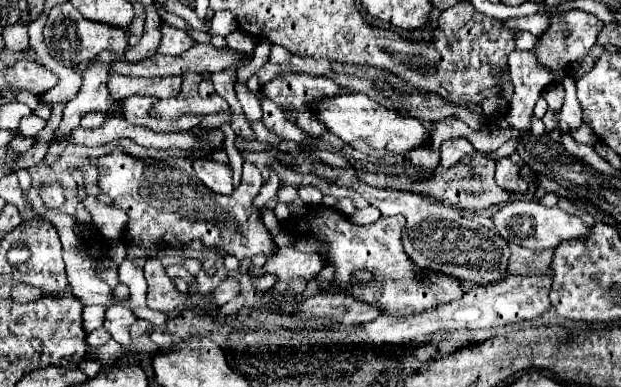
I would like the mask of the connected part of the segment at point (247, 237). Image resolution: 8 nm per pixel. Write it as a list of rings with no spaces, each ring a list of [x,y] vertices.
[[[115,147],[109,155],[91,159],[97,167],[99,191],[113,199],[113,207],[127,213],[129,221],[123,229],[127,247],[141,245],[143,249],[181,249],[193,239],[199,239],[207,249],[219,249],[235,255],[239,261],[265,255],[275,255],[273,235],[267,231],[261,211],[253,205],[263,181],[241,181],[231,195],[217,195],[207,189],[193,173],[193,157],[171,157],[163,161],[137,159]]]

